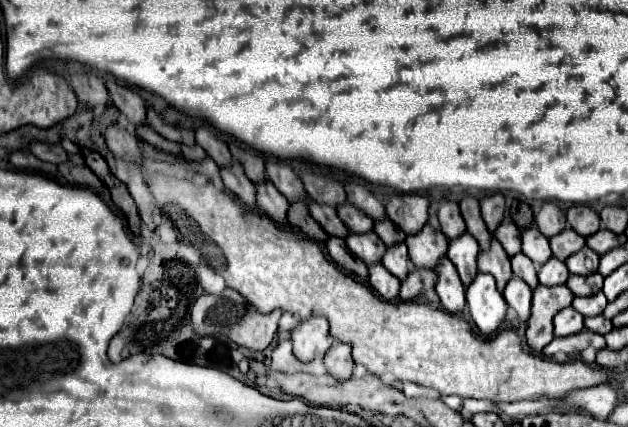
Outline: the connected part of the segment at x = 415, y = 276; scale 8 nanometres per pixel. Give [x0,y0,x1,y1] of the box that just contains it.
[401,271,423,301]

